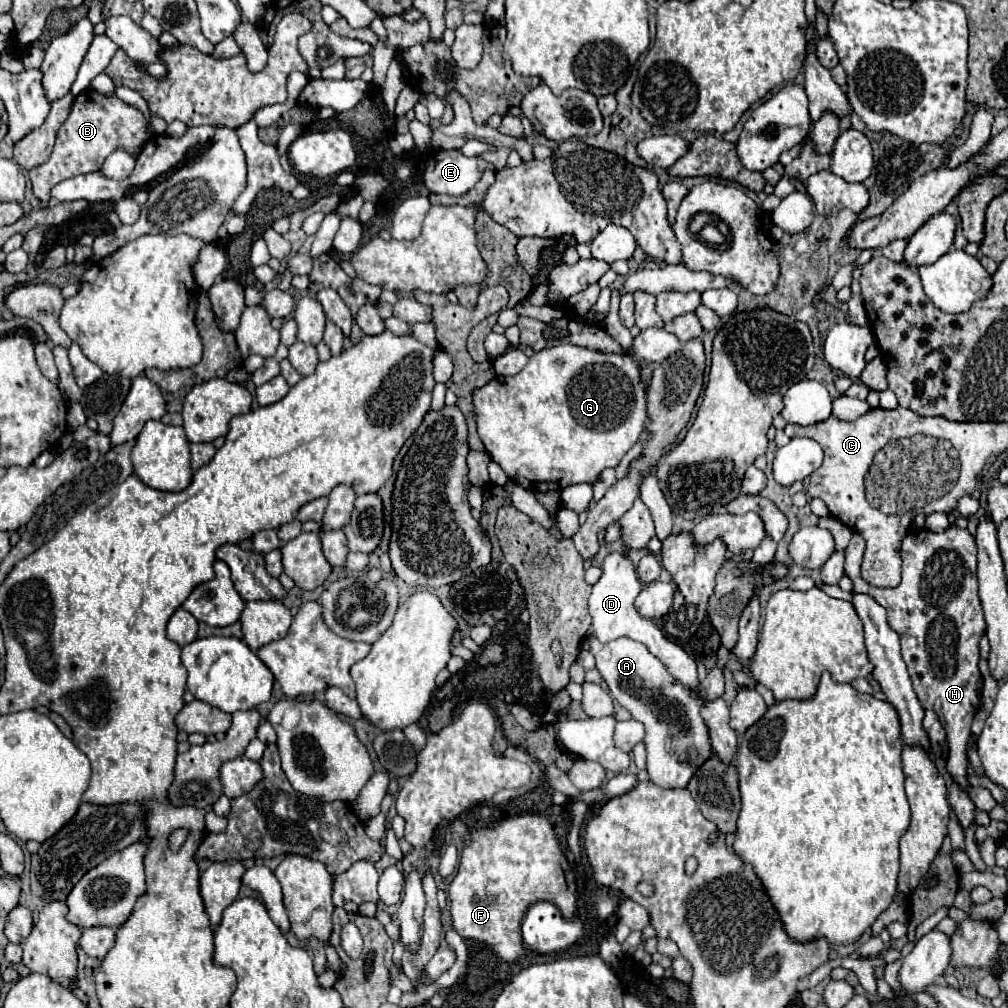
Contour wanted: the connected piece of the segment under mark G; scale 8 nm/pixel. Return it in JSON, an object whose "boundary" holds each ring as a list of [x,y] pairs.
{"boundary":[[[645,329],[639,333],[639,337],[633,339],[633,351],[635,357],[629,355],[615,355],[615,353],[601,353],[601,351],[591,351],[591,349],[581,349],[575,345],[555,345],[543,351],[537,351],[529,363],[525,365],[525,369],[513,377],[495,377],[493,381],[489,381],[487,385],[475,389],[473,393],[473,407],[475,407],[475,419],[477,419],[477,431],[479,437],[487,449],[487,453],[491,455],[491,459],[495,463],[499,463],[499,467],[507,473],[507,477],[511,481],[515,481],[517,485],[529,489],[529,491],[551,491],[551,489],[565,489],[567,485],[575,485],[575,483],[591,483],[603,469],[607,467],[617,467],[617,463],[623,459],[623,455],[641,439],[641,433],[645,429],[645,421],[647,421],[647,401],[645,401],[645,387],[639,379],[639,363],[661,363],[665,361],[671,353],[677,353],[683,349],[683,343],[669,331],[665,329]]]}

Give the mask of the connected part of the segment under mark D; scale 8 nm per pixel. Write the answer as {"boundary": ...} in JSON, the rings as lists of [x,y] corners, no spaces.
{"boundary":[[[617,551],[617,553],[611,553],[605,557],[603,561],[603,575],[601,579],[593,585],[593,593],[589,597],[589,613],[593,617],[593,625],[591,625],[591,633],[601,641],[601,643],[607,643],[607,641],[613,641],[613,639],[619,639],[619,637],[629,637],[633,641],[639,641],[643,643],[655,657],[659,657],[663,661],[663,665],[669,669],[669,673],[679,681],[683,683],[683,687],[693,695],[693,697],[699,697],[699,677],[697,677],[697,665],[695,661],[687,655],[687,651],[683,647],[679,647],[673,639],[669,639],[657,625],[653,625],[651,619],[643,619],[633,601],[635,597],[639,595],[641,591],[641,581],[637,577],[637,571],[633,567],[633,563],[625,557],[623,551]]]}

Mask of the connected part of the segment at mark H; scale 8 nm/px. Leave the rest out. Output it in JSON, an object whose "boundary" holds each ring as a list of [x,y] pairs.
{"boundary":[[[949,527],[943,533],[915,531],[903,539],[901,583],[893,589],[877,589],[861,577],[861,561],[865,553],[865,539],[853,533],[845,549],[845,573],[853,581],[855,593],[867,593],[887,609],[889,625],[901,637],[901,653],[907,663],[913,689],[923,709],[937,713],[947,731],[947,771],[951,777],[967,787],[977,809],[991,811],[997,803],[985,787],[967,785],[967,739],[971,733],[973,713],[979,705],[979,637],[985,631],[981,601],[977,597],[977,547],[967,529]]]}

